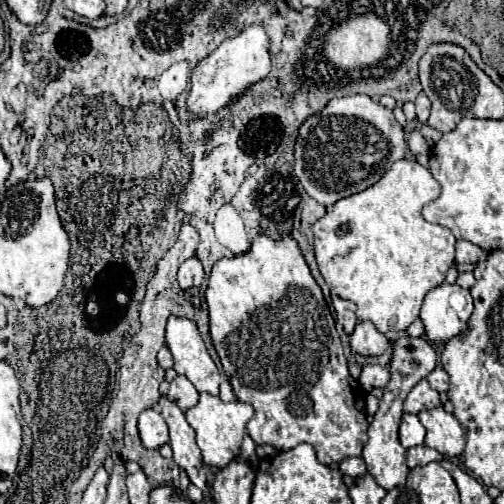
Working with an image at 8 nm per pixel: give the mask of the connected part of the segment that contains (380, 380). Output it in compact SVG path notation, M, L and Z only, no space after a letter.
M364 365L358 381L370 393L374 387L386 387L390 381L390 371L384 365Z

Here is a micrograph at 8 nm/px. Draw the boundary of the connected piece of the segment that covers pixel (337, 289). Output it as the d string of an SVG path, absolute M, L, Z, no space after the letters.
M402 159L402 161L396 161L396 163L380 177L380 181L374 183L372 187L368 187L368 189L364 189L364 191L360 191L360 193L356 193L356 195L350 195L350 197L346 197L346 199L340 199L340 201L334 203L332 207L328 207L326 215L324 215L322 219L318 219L318 221L314 223L314 227L312 227L312 229L314 229L316 261L318 261L320 273L322 273L322 277L326 279L330 291L332 291L334 295L342 297L342 299L352 301L352 303L358 307L358 309L356 309L358 321L372 321L374 327L376 327L380 333L384 333L384 335L398 335L400 331L404 331L404 329L418 317L426 293L428 293L430 289L434 289L436 285L440 285L440 283L444 281L446 271L454 265L454 243L456 243L454 235L450 233L450 229L446 229L446 227L442 227L442 225L426 223L426 221L422 219L422 213L420 213L422 207L424 207L428 201L434 201L438 195L440 195L440 185L438 185L438 181L432 177L432 173L430 173L426 167L422 167L420 163L416 163L414 159Z

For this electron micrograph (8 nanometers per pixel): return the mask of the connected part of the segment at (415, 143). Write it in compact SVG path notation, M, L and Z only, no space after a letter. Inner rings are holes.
M414 129L414 131L410 133L410 137L408 137L408 147L410 147L410 151L412 151L414 155L418 155L418 153L428 153L428 151L430 151L428 145L426 145L426 141L424 141L424 137L420 135L420 129Z

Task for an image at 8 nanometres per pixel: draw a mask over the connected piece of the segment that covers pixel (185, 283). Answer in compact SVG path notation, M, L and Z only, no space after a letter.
M192 257L188 261L184 261L178 269L178 285L186 291L190 287L200 287L204 281L204 269L202 269L202 263Z

